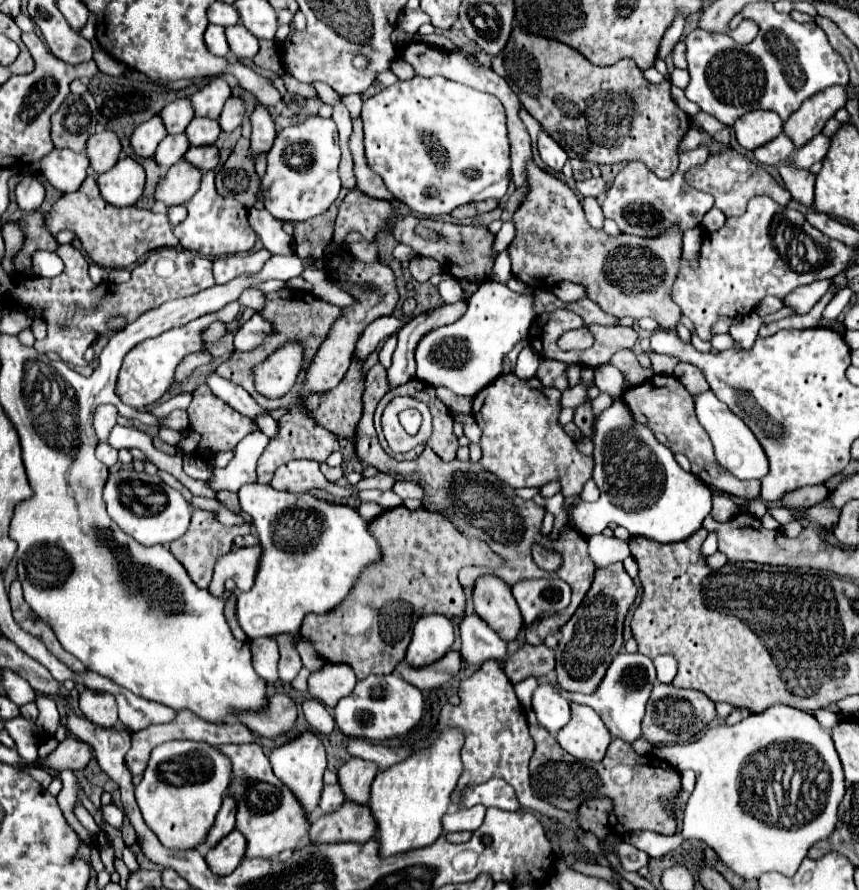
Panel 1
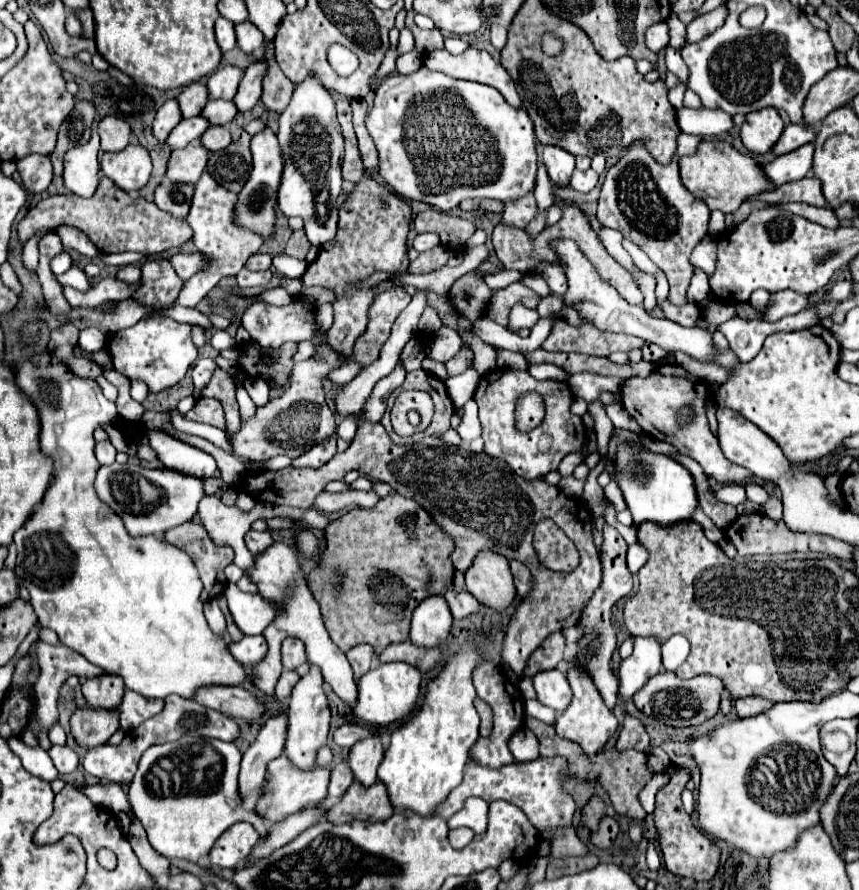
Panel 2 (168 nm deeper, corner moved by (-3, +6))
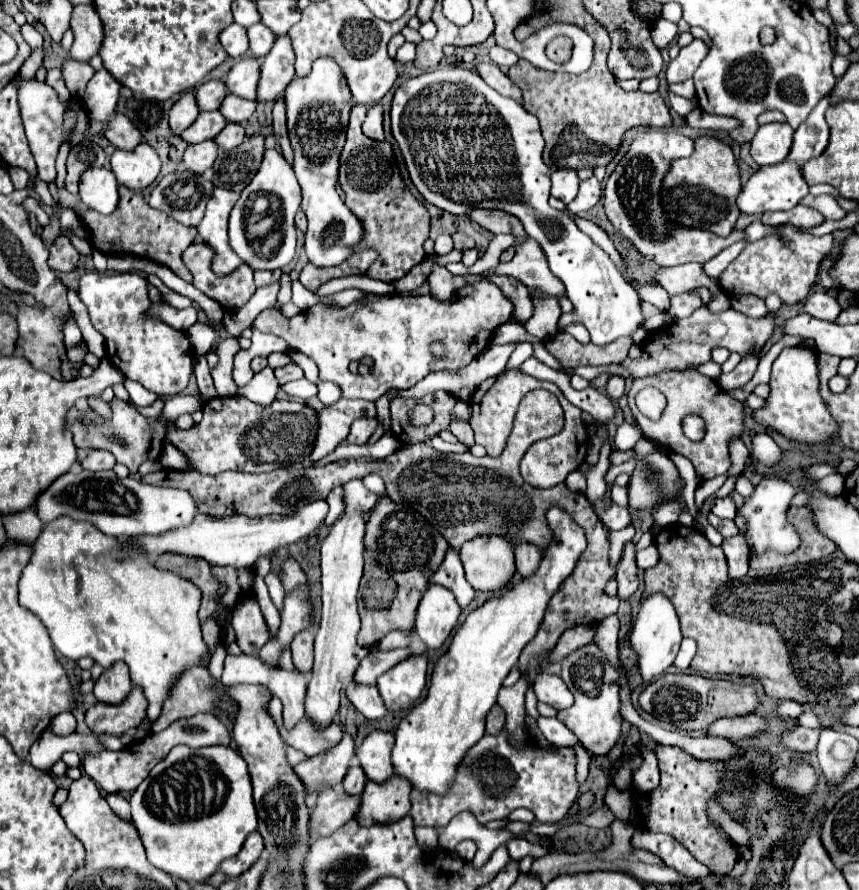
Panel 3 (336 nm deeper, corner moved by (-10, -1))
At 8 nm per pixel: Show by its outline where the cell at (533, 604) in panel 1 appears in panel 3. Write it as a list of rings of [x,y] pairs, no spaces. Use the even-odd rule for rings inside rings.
[[[516,544],[516,568],[520,576],[530,576],[536,570],[536,564],[542,558],[542,550],[534,548],[534,544]]]

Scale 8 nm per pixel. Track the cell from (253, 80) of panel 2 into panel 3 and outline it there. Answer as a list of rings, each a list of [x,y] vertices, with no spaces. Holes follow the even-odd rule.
[[[288,34],[278,36],[270,54],[262,60],[262,74],[258,84],[258,100],[276,100],[284,94],[284,88],[294,78],[296,56],[292,52],[292,40]]]

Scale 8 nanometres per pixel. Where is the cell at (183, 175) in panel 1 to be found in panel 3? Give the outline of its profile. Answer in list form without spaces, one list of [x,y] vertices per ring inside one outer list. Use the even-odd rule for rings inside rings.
[[[204,140],[204,144],[188,144],[184,152],[184,168],[202,174],[204,170],[212,168],[216,160],[216,150],[218,146],[214,140]]]

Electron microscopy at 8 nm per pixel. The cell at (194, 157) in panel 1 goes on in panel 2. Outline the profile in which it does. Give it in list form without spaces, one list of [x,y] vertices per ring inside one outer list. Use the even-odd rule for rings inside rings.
[[[209,127],[203,135],[201,135],[201,145],[209,151],[219,151],[219,149],[227,149],[231,143],[231,135],[227,131],[227,127]]]

